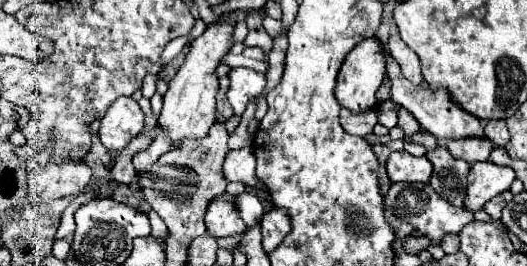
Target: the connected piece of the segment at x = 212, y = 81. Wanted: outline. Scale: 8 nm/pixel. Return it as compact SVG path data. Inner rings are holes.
M223 16L215 24L207 26L207 30L197 40L193 40L185 64L169 82L169 90L163 96L165 102L157 122L171 136L175 146L179 146L183 138L205 136L211 124L215 122L215 94L219 90L219 78L215 70L221 64L223 56L229 54L229 48L233 44L233 32L235 32L235 24Z

